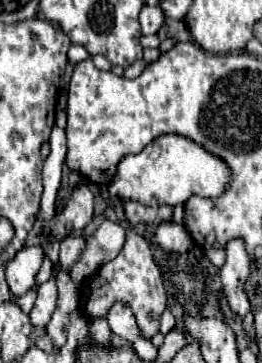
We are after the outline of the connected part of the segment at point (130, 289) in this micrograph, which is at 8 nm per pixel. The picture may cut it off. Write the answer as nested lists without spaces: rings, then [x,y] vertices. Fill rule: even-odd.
[[[131,229],[127,231],[127,241],[125,241],[123,251],[113,261],[105,263],[97,271],[97,275],[89,277],[79,287],[79,293],[83,293],[83,297],[85,297],[83,313],[87,317],[105,317],[107,309],[115,301],[123,301],[133,309],[135,319],[137,319],[139,329],[145,339],[151,339],[155,333],[159,333],[159,319],[161,319],[161,313],[167,303],[167,293],[163,289],[161,271],[151,257],[151,249],[149,249],[147,241],[141,235],[137,235],[135,231],[131,231]]]

